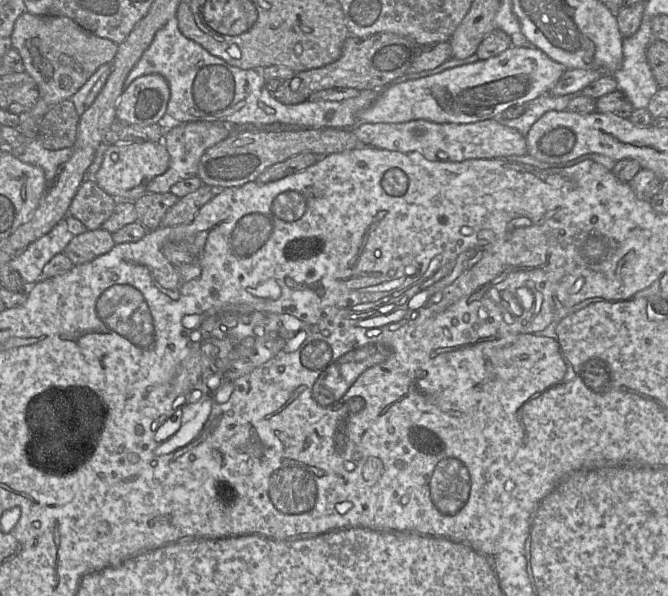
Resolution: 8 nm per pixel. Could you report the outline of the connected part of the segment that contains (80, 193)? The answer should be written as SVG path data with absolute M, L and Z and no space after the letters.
M87 178L73 197L68 214L80 220L88 230L96 230L112 215L117 202L93 178Z

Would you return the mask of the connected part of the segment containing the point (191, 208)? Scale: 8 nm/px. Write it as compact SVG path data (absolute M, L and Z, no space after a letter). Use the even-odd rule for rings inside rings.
M203 184L194 192L179 198L164 215L161 226L177 226L191 222L216 191L216 188Z

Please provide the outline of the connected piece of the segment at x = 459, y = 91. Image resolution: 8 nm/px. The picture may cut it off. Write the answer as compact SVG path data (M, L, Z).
M511 46L501 54L454 67L440 73L388 84L368 108L357 115L358 123L404 123L428 120L435 123L468 124L503 118L504 111L548 93L567 68L538 48Z

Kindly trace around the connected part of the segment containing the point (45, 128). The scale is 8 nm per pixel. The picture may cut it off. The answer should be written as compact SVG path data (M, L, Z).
M70 99L52 106L38 126L37 139L48 150L60 150L74 145L80 115Z

